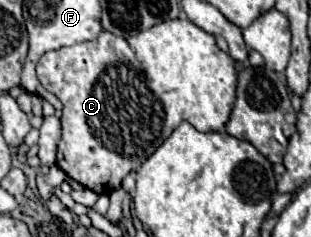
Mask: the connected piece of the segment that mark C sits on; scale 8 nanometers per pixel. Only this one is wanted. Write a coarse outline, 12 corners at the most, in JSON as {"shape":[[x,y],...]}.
{"shape":[[188,19],[44,53],[58,167],[118,189],[182,121],[224,131],[234,59]]}

